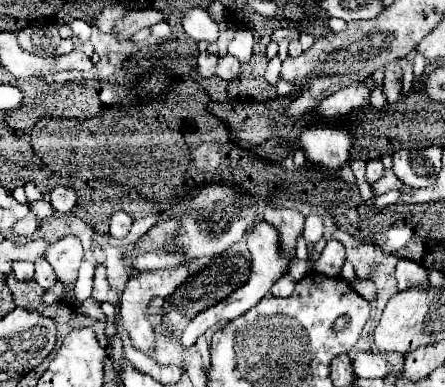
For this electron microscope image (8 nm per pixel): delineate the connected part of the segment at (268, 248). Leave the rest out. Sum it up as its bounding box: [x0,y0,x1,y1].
[183,220,291,346]

